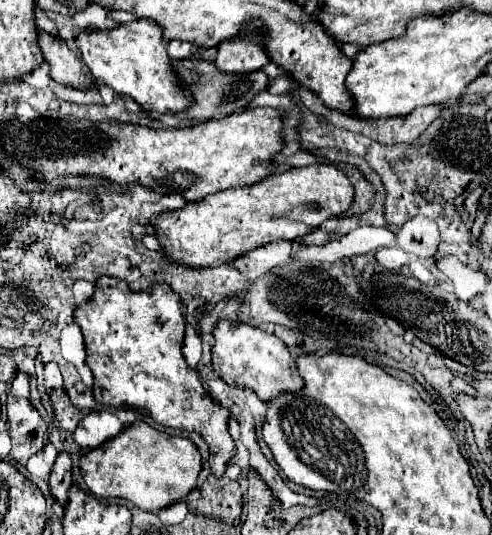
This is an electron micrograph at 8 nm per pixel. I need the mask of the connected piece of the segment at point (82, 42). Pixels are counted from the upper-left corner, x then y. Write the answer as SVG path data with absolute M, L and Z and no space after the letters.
M133 20L109 32L81 32L75 42L93 78L111 86L117 94L133 98L145 114L177 114L193 104L193 96L181 88L173 72L159 26L151 20Z

